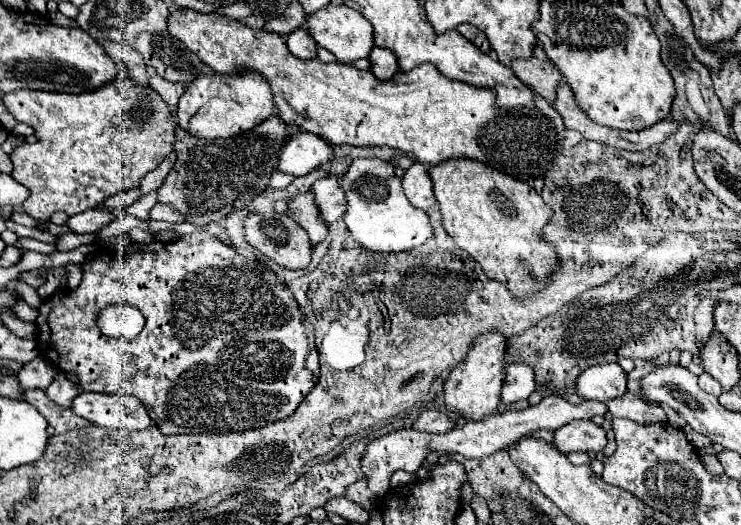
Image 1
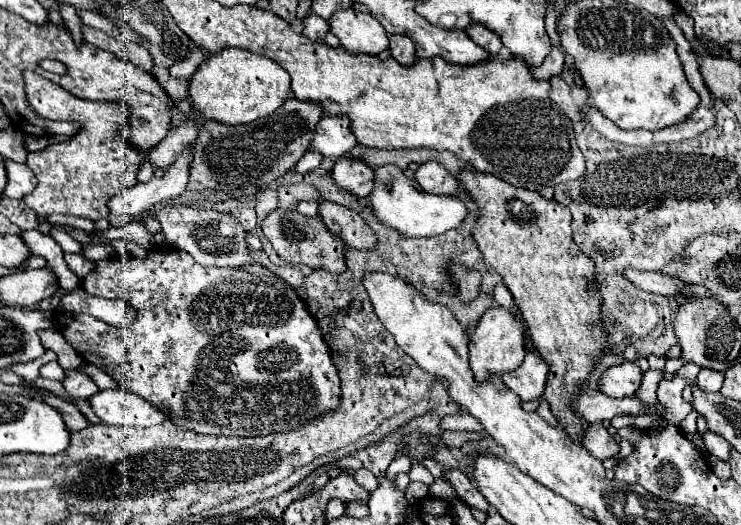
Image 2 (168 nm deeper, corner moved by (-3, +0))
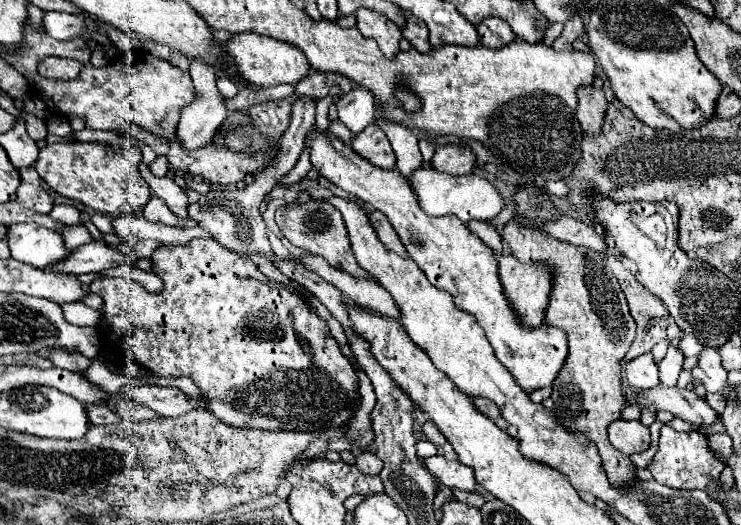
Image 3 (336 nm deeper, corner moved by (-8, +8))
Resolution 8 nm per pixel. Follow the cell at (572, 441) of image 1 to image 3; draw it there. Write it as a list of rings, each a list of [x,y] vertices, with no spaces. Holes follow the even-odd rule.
[[[613,421],[607,433],[611,445],[625,455],[641,453],[649,447],[649,429],[639,421]]]

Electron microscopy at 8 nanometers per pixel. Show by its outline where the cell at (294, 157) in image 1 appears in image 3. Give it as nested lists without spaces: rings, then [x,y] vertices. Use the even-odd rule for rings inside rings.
[[[355,87],[347,95],[343,95],[337,103],[337,115],[339,121],[353,133],[357,135],[363,131],[369,123],[375,121],[375,101],[373,95]]]

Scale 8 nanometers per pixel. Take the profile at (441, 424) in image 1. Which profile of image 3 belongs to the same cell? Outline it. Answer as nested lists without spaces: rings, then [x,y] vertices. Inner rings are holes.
[[[477,397],[477,399],[473,399],[473,403],[475,403],[475,407],[479,409],[479,413],[483,413],[483,415],[489,415],[489,419],[497,419],[499,417],[499,411],[497,411],[497,407],[495,407],[495,403],[493,401],[487,401],[487,399],[481,399],[481,397]]]

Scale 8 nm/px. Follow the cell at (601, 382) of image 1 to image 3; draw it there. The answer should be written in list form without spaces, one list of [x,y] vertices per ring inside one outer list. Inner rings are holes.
[[[645,353],[645,355],[629,361],[625,367],[625,379],[633,389],[657,387],[659,375],[657,375],[657,365],[653,361],[653,355]]]

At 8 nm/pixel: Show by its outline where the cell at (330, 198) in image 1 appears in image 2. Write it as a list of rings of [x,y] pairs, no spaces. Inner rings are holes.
[[[340,157],[332,169],[332,177],[356,199],[366,199],[374,189],[374,167],[366,165],[364,159]]]

